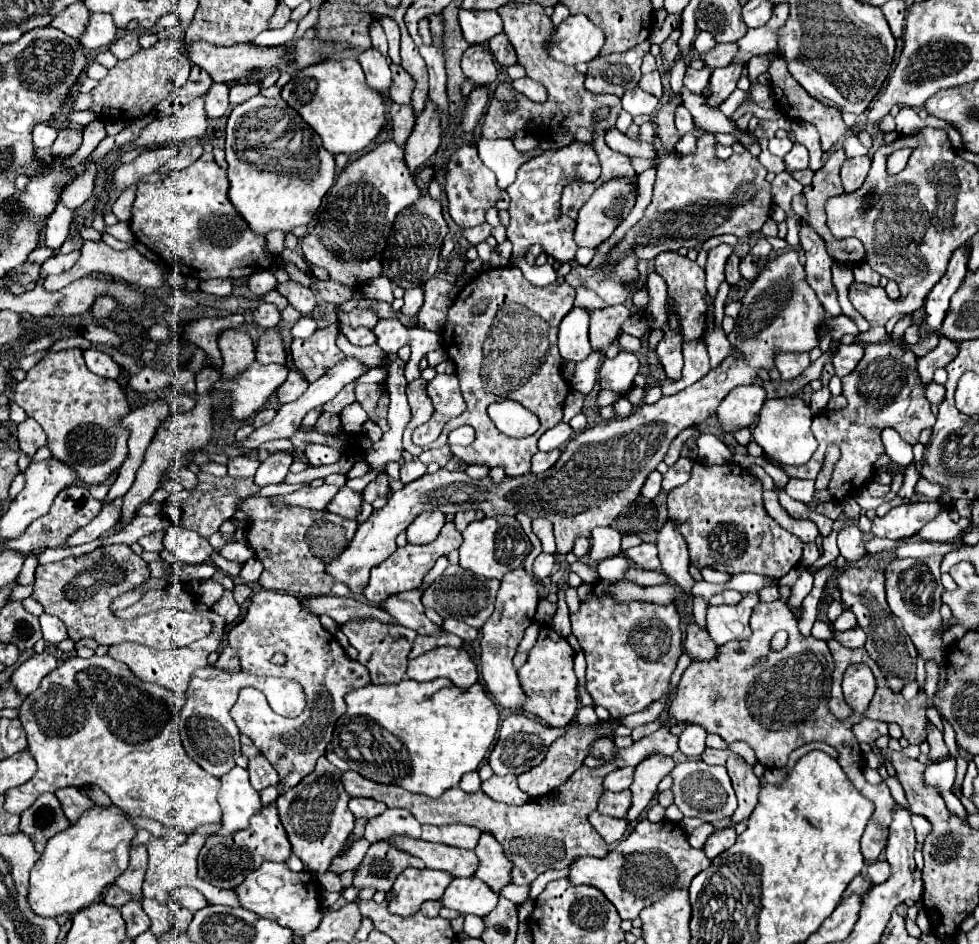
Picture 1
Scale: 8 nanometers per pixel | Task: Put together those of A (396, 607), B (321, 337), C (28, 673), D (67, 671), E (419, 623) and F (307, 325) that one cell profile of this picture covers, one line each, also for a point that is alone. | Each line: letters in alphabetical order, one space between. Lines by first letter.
A E
B
C
D
F

